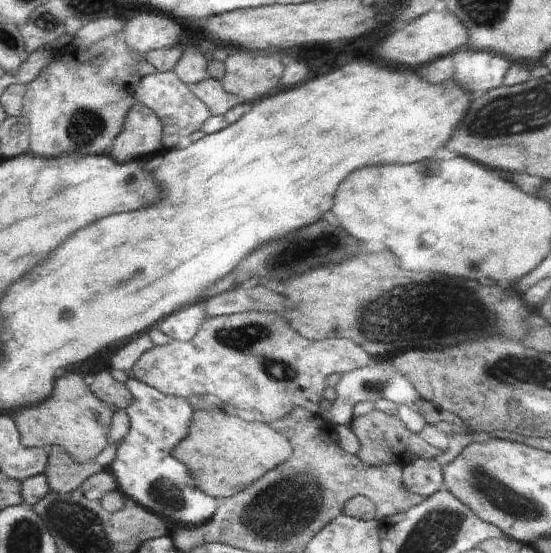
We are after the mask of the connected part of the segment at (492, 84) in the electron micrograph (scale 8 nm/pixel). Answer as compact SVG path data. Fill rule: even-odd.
M464 48L454 54L454 78L456 82L470 88L474 96L482 96L482 92L503 85L504 76L511 64L508 58L500 54Z

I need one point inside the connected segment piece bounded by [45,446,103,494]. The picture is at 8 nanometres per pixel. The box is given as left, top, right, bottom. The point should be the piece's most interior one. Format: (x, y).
(64, 476)

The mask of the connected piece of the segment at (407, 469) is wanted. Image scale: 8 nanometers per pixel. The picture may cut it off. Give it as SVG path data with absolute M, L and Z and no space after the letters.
M418 459L403 465L404 490L420 498L429 498L443 486L442 467L433 459Z

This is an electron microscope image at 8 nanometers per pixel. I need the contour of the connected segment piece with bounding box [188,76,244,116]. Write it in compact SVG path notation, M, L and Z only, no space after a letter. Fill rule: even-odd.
M207 77L201 82L188 85L190 91L203 104L206 104L211 115L226 115L234 106L244 102L239 96L224 91L221 80Z

